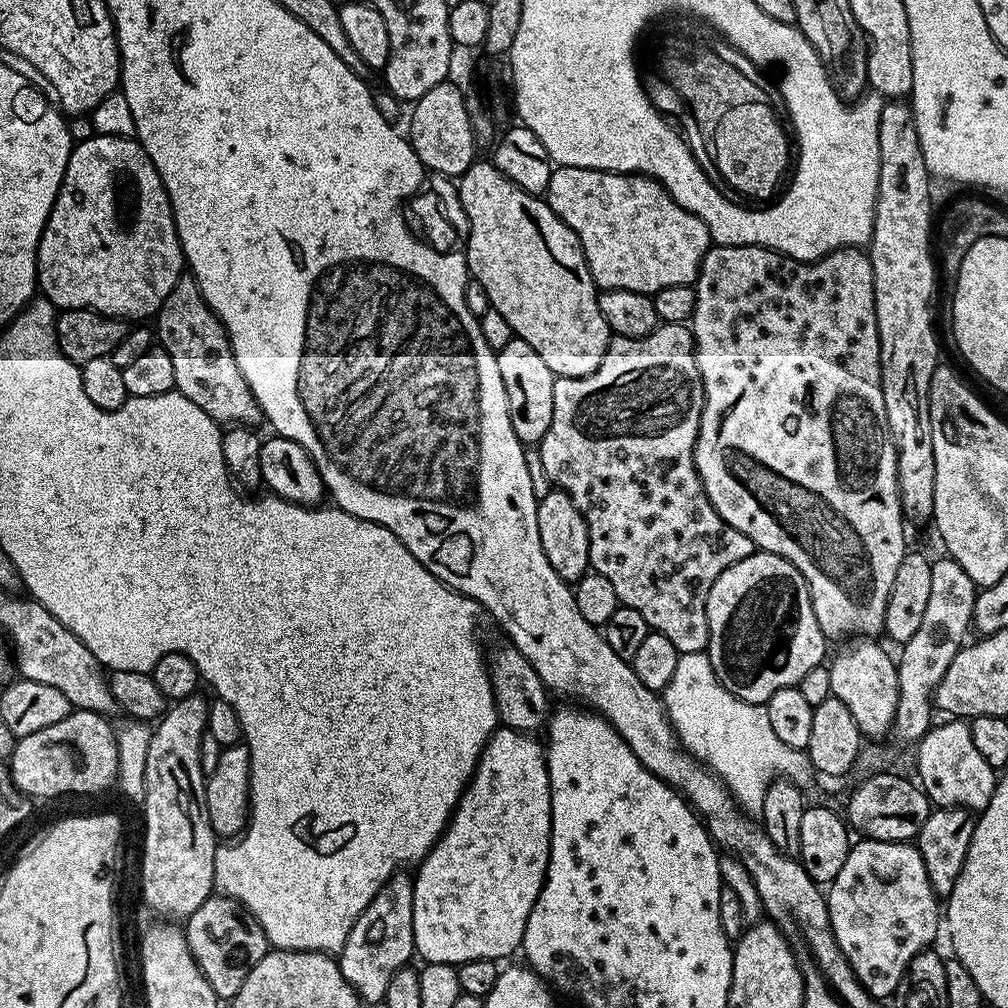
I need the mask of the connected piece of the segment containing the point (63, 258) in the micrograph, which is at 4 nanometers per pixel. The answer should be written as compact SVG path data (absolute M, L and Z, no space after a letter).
M92 135L89 140L77 143L68 159L64 181L58 190L56 201L50 210L36 251L36 282L43 299L49 300L57 310L89 308L91 312L101 312L103 316L114 316L116 319L125 322L131 322L131 320L136 320L132 322L144 322L147 321L144 320L147 316L148 319L155 317L162 306L162 302L166 302L170 290L174 290L174 286L180 281L181 276L185 275L185 272L184 251L180 245L178 230L174 222L172 203L166 194L158 170L150 162L150 158L140 141L127 136Z

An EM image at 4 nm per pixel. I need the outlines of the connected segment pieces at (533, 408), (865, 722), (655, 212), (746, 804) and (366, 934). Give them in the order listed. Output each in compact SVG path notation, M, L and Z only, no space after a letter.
M513 338L496 353L498 374L502 374L502 386L506 386L506 406L510 410L510 426L514 426L514 434L525 446L539 445L540 439L550 430L550 422L554 414L554 382L550 366L542 362L538 350L530 346L530 342Z
M860 638L849 648L844 648L832 664L827 665L830 674L830 690L832 695L850 706L850 714L854 714L854 722L858 722L861 733L868 736L888 736L892 724L896 721L900 687L898 686L897 661L888 657L888 652L875 639Z
M553 167L546 193L548 204L574 230L597 289L634 290L654 294L666 286L691 285L700 272L702 258L713 247L706 222L678 206L656 180L639 174L603 172L593 168Z
M707 651L685 652L674 666L674 678L662 693L668 721L685 750L723 780L745 813L759 814L766 790L781 778L804 782L810 773L808 757L799 748L786 746L770 723L763 704L751 704L726 690L710 666Z
M397 870L386 883L378 894L362 910L362 914L354 922L350 934L346 938L344 947L338 953L338 963L346 982L350 982L353 990L359 994L365 1005L379 1005L386 994L386 986L390 986L390 978L402 967L409 963L408 959L413 959L416 947L414 946L414 886L412 885L413 877L408 876L404 870Z

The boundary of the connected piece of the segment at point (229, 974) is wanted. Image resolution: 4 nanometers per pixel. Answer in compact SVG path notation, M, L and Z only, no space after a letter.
M213 894L190 914L186 921L186 935L190 954L202 970L206 982L210 982L210 990L214 990L217 998L231 1002L242 990L242 982L246 982L246 974L262 962L262 958L270 950L270 945L262 926L244 905L232 896Z

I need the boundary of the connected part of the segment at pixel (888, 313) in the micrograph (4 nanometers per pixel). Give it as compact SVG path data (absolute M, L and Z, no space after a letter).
M894 100L885 103L880 109L880 133L878 134L880 147L880 177L878 178L878 198L876 199L876 213L874 214L874 230L870 241L870 255L872 257L872 273L874 274L874 302L876 303L876 321L880 335L880 373L882 374L882 398L886 402L886 422L890 430L890 438L894 442L896 451L896 477L900 491L900 510L905 521L916 524L929 523L934 510L934 438L930 430L930 378L938 366L936 360L936 328L932 325L932 299L936 296L936 276L938 280L938 264L932 261L932 188L928 185L930 173L920 145L920 135L916 129L916 119L912 113L911 103L904 100Z

